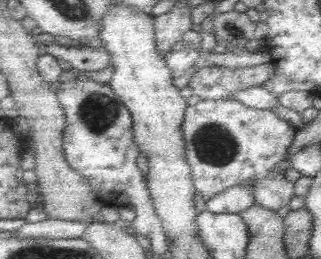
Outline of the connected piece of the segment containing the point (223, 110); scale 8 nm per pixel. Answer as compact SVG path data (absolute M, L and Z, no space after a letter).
M204 99L194 107L188 106L183 121L186 158L192 166L192 180L202 203L208 204L218 193L232 187L247 187L253 203L272 212L288 205L295 195L294 182L286 178L288 168L280 168L294 144L297 129L289 121L281 119L271 109L251 109L230 99Z

